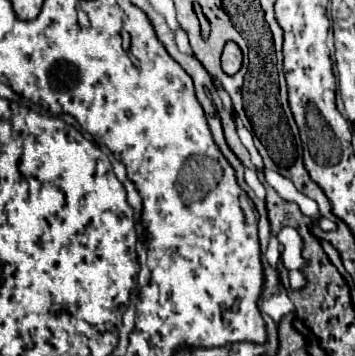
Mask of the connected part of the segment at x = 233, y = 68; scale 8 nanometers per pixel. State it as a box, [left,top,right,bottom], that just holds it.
[222,42,242,76]

